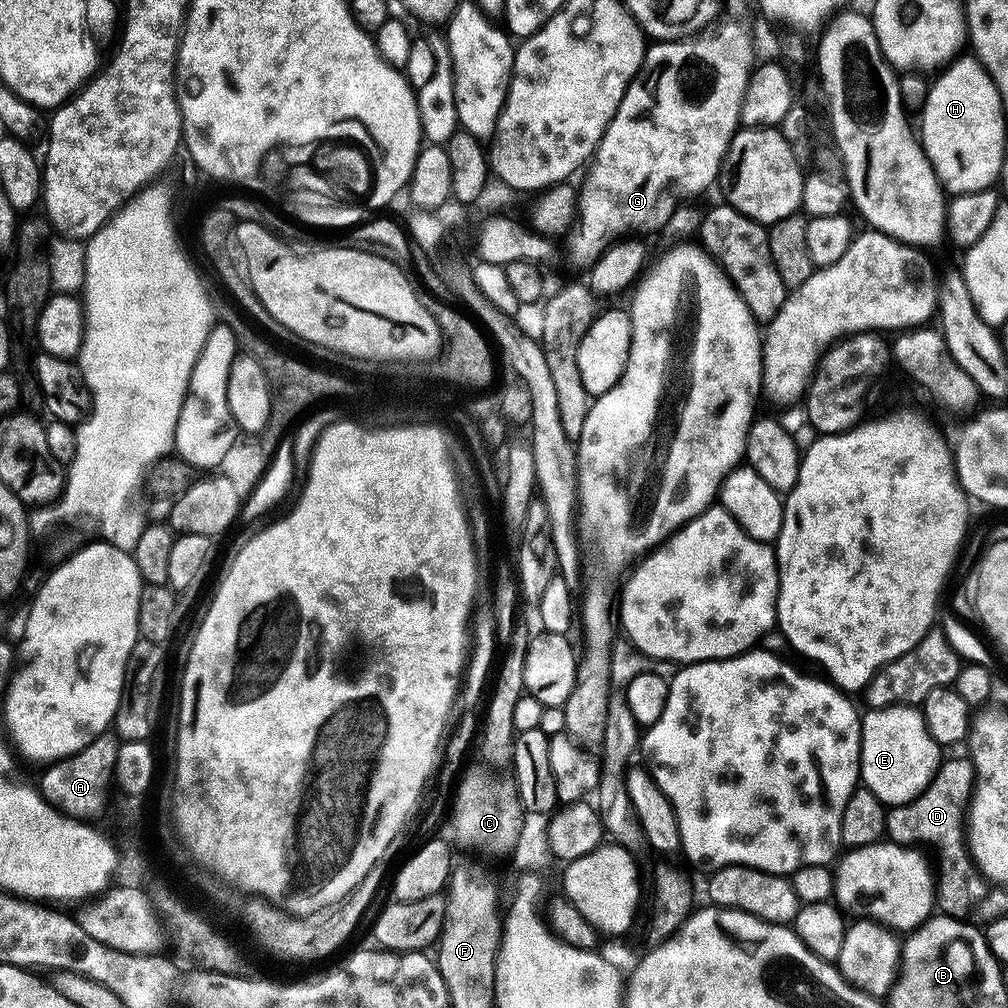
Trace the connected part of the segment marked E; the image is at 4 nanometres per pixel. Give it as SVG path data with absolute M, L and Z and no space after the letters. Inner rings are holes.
M892 704L889 708L874 708L863 713L860 722L860 778L863 787L871 790L886 806L910 802L936 777L942 763L941 745L934 742L926 730L924 713L911 704Z

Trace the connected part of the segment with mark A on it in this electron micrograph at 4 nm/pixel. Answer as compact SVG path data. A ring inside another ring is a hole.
M107 732L74 755L51 763L42 776L41 784L38 784L41 796L49 805L73 820L93 821L92 818L98 817L106 806L108 786L111 787L115 773L119 745L117 737Z

